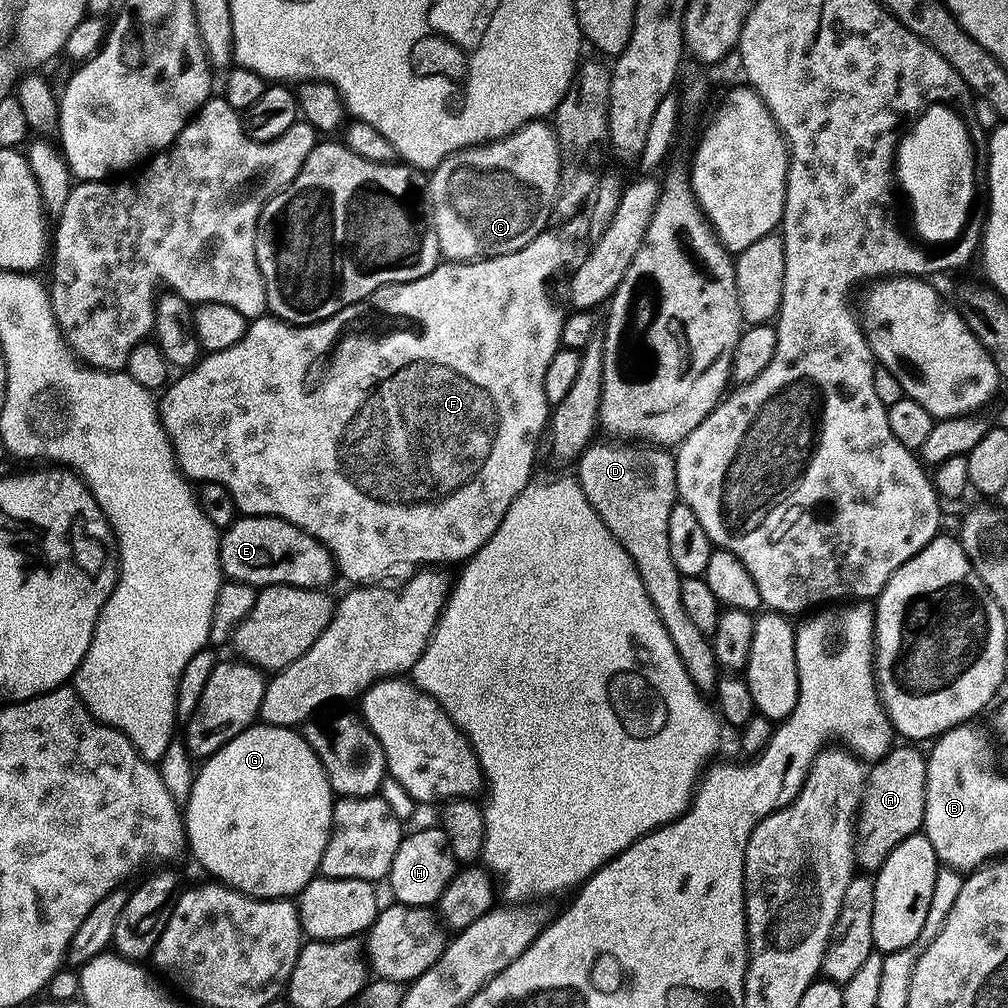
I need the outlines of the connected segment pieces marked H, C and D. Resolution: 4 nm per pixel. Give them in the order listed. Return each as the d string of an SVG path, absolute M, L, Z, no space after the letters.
M440 827L420 828L401 839L398 854L386 877L386 884L392 887L395 903L432 906L440 899L446 886L458 871L458 861L453 856L446 834Z
M533 120L500 140L475 144L447 156L437 168L431 169L428 181L441 257L448 262L474 261L522 250L526 242L549 227L548 219L553 219L556 196L560 193L561 167L555 127L544 120Z
M651 442L608 443L612 444L589 444L575 461L574 475L579 480L580 488L586 494L590 506L598 514L598 518L602 518L606 530L614 534L622 550L626 550L626 554L632 559L666 634L670 634L670 642L674 642L674 650L678 650L678 658L682 658L682 666L686 666L686 674L690 674L694 686L701 694L711 693L722 675L722 669L716 663L711 639L705 632L698 630L694 622L690 622L686 609L682 607L682 577L678 566L674 566L674 557L670 554L670 510L678 503L676 457L667 447Z

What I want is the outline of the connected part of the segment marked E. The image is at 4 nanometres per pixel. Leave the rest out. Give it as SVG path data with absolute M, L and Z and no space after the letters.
M241 515L230 527L223 529L220 571L227 579L246 582L257 590L271 584L324 590L338 576L336 560L325 544L306 534L303 528L276 516Z

